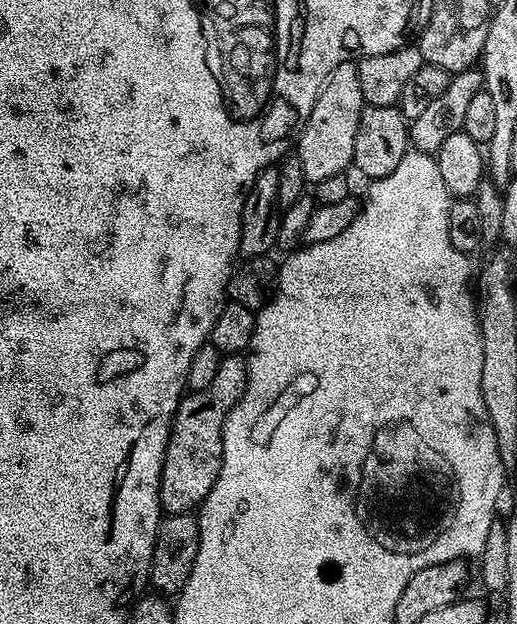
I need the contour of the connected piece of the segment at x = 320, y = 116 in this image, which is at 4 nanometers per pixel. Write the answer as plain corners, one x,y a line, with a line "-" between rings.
354,61
340,63
322,84
312,107
312,115
308,115
302,132
296,138
296,156
300,167
304,167
307,182
328,179
337,173
345,174
346,168
351,168
356,147
356,127
360,127
360,115
365,105
357,64

